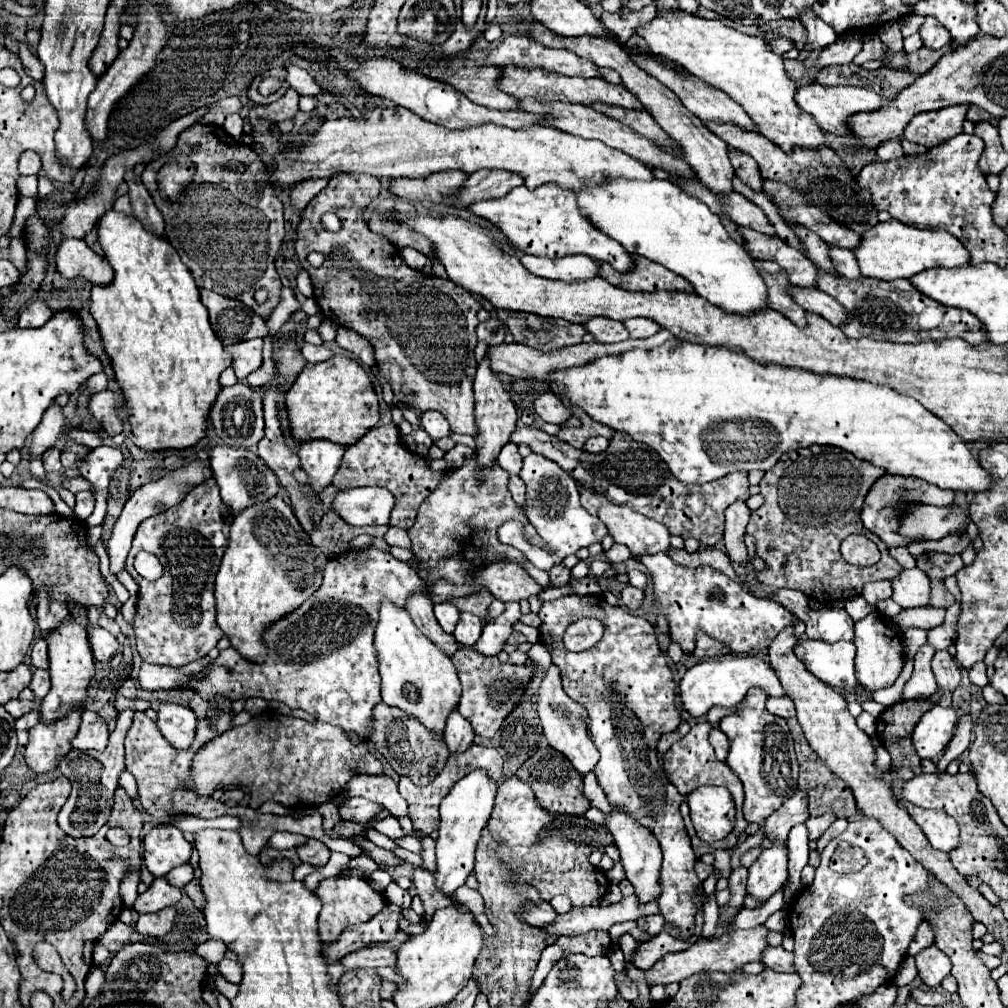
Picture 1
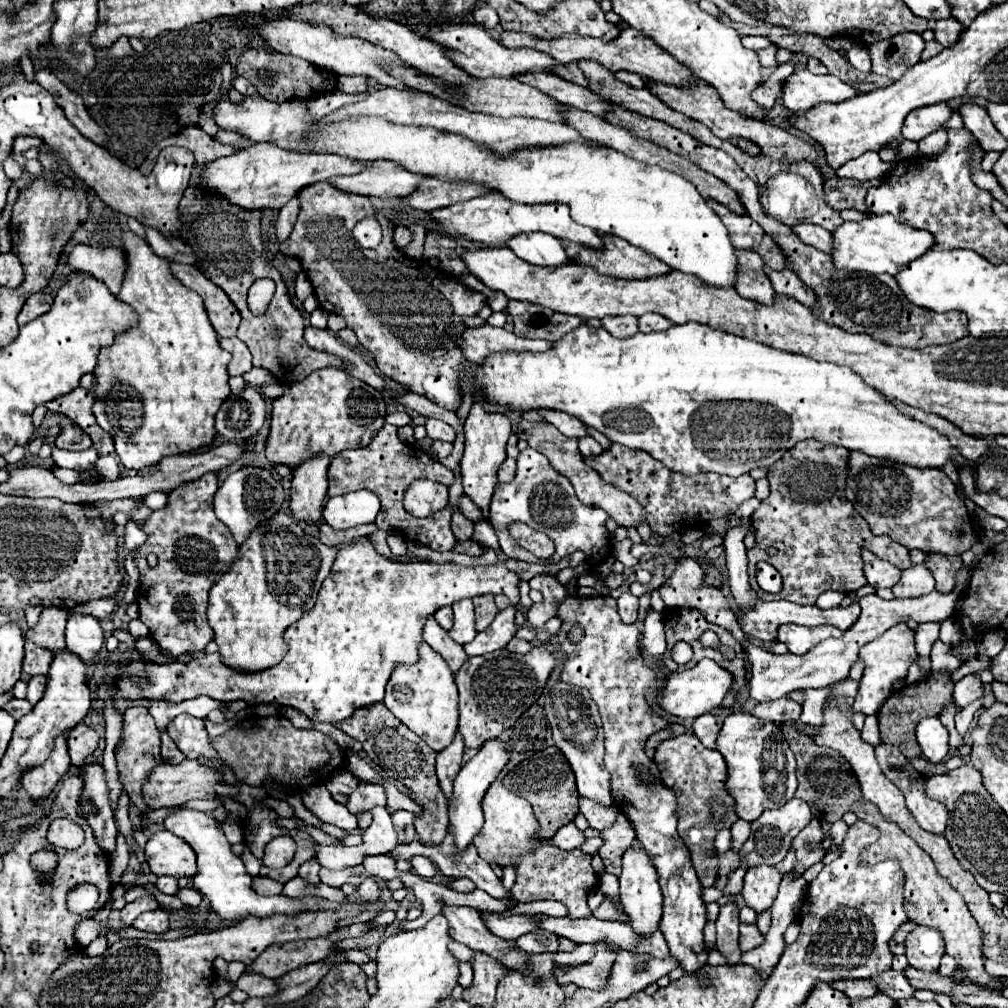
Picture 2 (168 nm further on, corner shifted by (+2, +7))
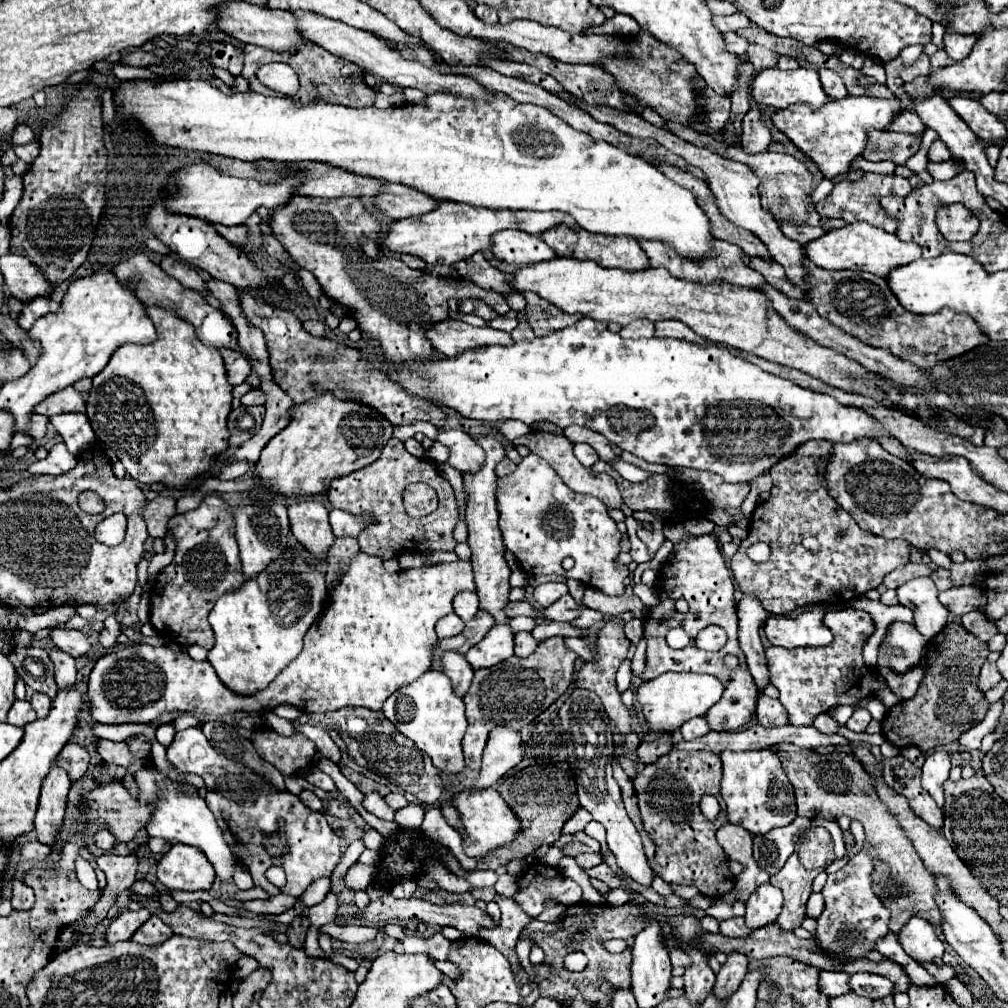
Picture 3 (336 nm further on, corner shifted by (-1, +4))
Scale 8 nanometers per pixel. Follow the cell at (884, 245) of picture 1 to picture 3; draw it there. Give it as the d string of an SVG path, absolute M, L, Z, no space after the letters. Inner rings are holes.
M862 221L842 229L826 231L820 239L808 243L804 249L808 259L812 259L822 269L860 269L880 277L888 277L890 271L912 263L922 253L916 243L904 243L894 233L886 233L884 229L876 229Z

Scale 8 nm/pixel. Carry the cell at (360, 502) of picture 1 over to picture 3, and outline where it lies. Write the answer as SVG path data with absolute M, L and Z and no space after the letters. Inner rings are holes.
M332 509L330 511L330 525L336 537L356 537L360 535L360 531L364 531L368 527L368 523L374 521L374 515L370 513L348 513L342 509Z

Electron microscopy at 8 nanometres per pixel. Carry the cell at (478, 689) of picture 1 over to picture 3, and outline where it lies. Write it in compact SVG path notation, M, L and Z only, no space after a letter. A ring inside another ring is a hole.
M550 637L542 641L536 651L526 657L510 657L494 667L474 671L472 685L464 695L468 731L462 739L464 759L470 769L480 769L480 757L486 745L486 739L494 727L510 727L520 731L524 725L534 721L544 709L548 709L570 685L574 673L576 653L564 647L562 637Z

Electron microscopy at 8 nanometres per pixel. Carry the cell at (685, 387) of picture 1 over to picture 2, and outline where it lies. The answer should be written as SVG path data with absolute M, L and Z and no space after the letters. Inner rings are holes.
M581 322L581 326L575 328L575 332L569 332L569 336L553 342L553 348L549 352L497 352L497 356L489 356L489 360L485 360L485 364L475 368L473 384L475 384L475 388L481 390L481 394L491 404L507 406L507 408L519 410L519 412L523 412L523 410L539 410L539 408L567 412L571 416L577 416L583 424L599 430L601 434L605 434L611 442L623 444L623 446L633 448L633 450L645 450L655 460L663 462L669 470L681 472L681 474L689 474L689 476L699 474L699 472L717 472L717 474L725 474L725 476L737 478L737 476L747 474L747 472L751 472L755 468L769 468L789 448L793 448L797 442L807 440L807 438L815 438L815 440L819 440L823 444L845 446L847 450L859 450L859 452L865 452L867 456L875 456L875 458L905 462L905 464L911 464L911 466L917 466L917 468L939 468L947 460L953 460L953 448L951 448L951 444L949 444L949 440L945 436L941 436L939 432L933 432L933 428L929 428L927 424L921 424L921 422L911 420L911 418L903 416L901 412L897 412L897 408L893 404L885 402L881 392L869 388L847 366L837 366L837 364L829 364L829 362L815 362L815 360L811 360L807 356L775 350L771 346L765 346L765 344L759 344L759 342L735 336L735 334L727 334L727 332L721 332L721 330L713 330L713 328L697 324L697 322L671 326L665 332L651 332L651 334L639 332L635 336L631 336L631 338L625 338L625 340L619 340L619 338L611 336L605 328L591 328L591 326L585 326L585 322Z

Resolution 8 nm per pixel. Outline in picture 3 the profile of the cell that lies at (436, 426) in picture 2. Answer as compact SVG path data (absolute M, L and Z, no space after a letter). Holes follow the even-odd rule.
M440 429L436 441L444 443L450 449L448 463L456 469L474 471L484 461L484 451L472 441L472 437L460 429Z

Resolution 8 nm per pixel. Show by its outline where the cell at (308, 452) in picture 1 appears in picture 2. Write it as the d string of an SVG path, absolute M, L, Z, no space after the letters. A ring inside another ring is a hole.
M315 456L303 462L291 482L291 496L289 508L295 520L307 524L321 524L323 516L323 500L327 496L327 456Z

